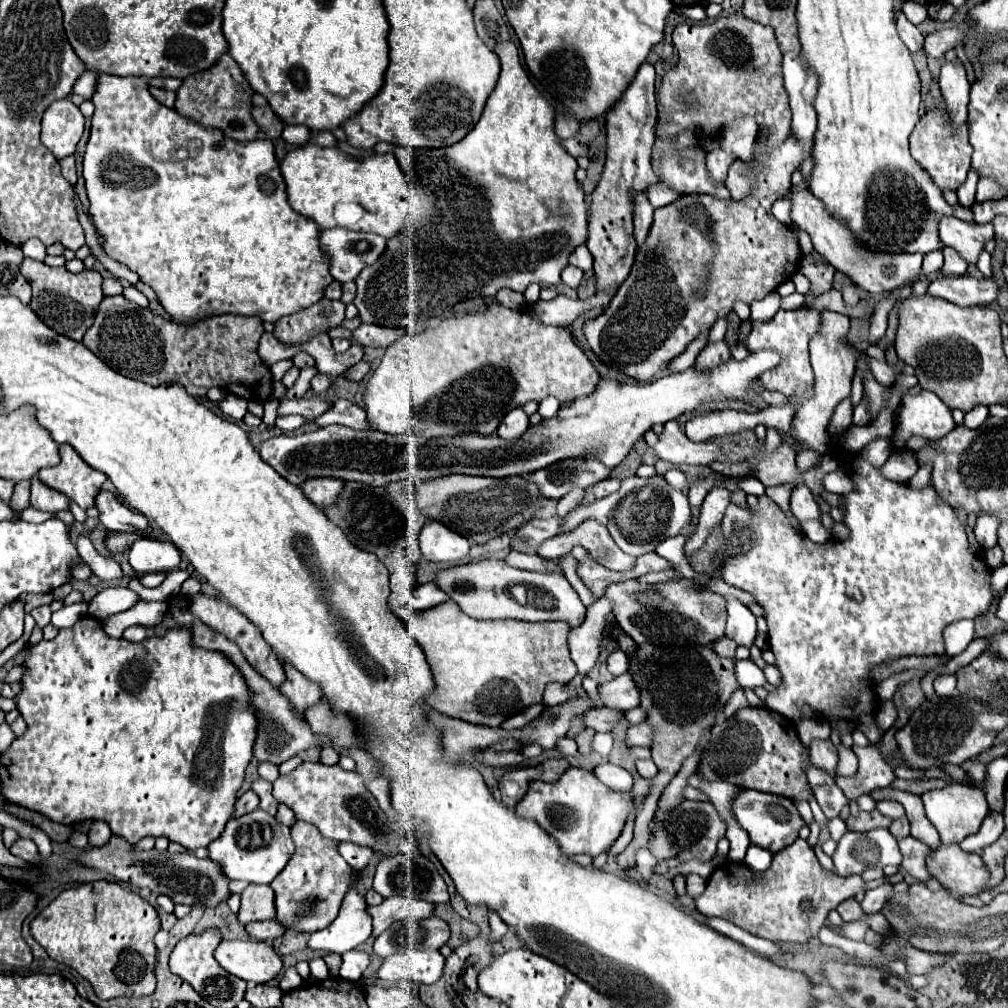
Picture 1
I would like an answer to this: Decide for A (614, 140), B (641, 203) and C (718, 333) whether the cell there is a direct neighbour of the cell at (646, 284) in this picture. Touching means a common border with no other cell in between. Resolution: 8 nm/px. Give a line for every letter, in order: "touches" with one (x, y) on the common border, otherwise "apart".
A: touches (629, 272)
B: touches (649, 228)
C: touches (715, 322)

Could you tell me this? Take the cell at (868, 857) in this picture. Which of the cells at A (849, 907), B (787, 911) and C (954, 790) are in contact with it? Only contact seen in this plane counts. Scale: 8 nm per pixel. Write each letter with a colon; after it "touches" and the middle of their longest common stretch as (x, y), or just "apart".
A: apart
B: touches (845, 876)
C: apart

